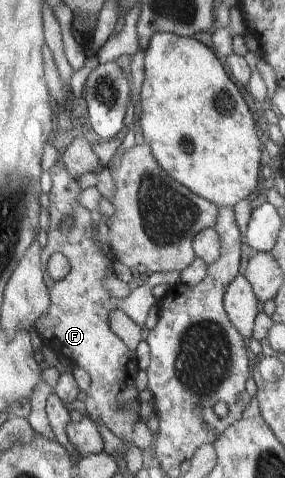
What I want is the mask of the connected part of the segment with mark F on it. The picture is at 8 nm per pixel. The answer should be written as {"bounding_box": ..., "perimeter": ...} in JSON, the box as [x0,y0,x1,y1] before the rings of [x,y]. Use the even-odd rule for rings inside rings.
{"bounding_box":[36,162,181,442],"perimeter":[[[56,162],[49,171],[52,179],[50,197],[48,244],[41,253],[41,265],[45,273],[43,282],[49,293],[50,306],[42,318],[36,320],[36,328],[43,344],[51,348],[58,356],[65,357],[75,366],[83,368],[90,375],[91,386],[86,391],[87,412],[90,418],[98,423],[103,423],[112,434],[120,440],[130,442],[133,440],[134,424],[140,421],[139,392],[136,388],[135,373],[128,370],[128,363],[138,366],[135,352],[132,352],[108,326],[108,316],[112,310],[122,310],[126,316],[130,316],[140,328],[145,327],[148,311],[158,304],[158,300],[152,295],[152,289],[166,283],[170,286],[181,284],[181,275],[175,271],[166,273],[150,273],[146,284],[142,284],[136,290],[132,290],[126,299],[116,299],[110,296],[103,288],[101,282],[107,274],[106,264],[108,258],[104,257],[93,244],[96,236],[92,233],[91,214],[88,210],[77,204],[78,194],[81,188],[77,180],[71,178],[62,165]],[[70,219],[73,224],[66,230],[61,230],[61,222]],[[53,253],[62,253],[70,263],[70,273],[60,281],[54,281],[49,276],[48,262]]]}

